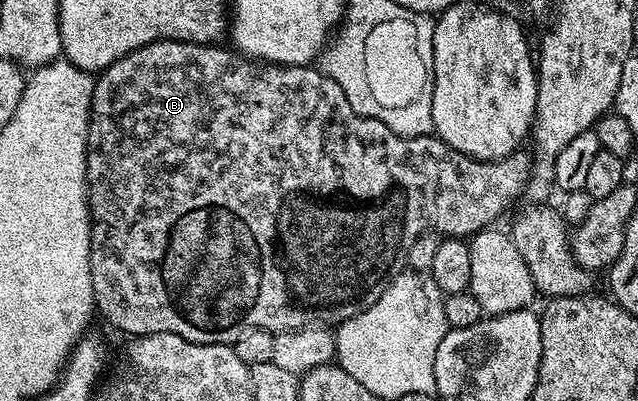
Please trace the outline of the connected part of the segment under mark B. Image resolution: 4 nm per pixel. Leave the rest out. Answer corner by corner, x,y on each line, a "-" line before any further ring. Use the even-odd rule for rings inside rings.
157,39
157,40
156,40
156,41
155,41
155,42
154,42
154,43
148,43
148,44
147,44
147,45
143,45
143,46
142,46
142,47
140,47
140,48
139,48
139,49
135,49
135,50
134,50
134,51
132,51
132,52
131,52
131,53
127,53
127,54
126,54
126,55
124,55
124,56
123,56
123,57
119,57
119,61
115,61
115,62
114,62
114,63
112,63
112,64
111,64
111,65
110,65
110,67
107,67
107,68
105,68
105,70
104,70
104,71
102,71
102,72
100,72
100,74
98,74
98,75
97,75
97,76
96,76
96,79
95,79
95,82
94,82
94,85
93,85
93,96
92,96
92,97
91,97
91,107
90,107
90,109
89,109
89,147
88,147
88,148
87,148
87,150
85,150
85,185
86,185
86,188
87,188
87,198
88,198
88,201
89,201
89,222
90,222
90,225
89,225
89,268
90,268
90,269
91,269
91,285
92,285
92,286
93,286
93,302
94,302
94,304
95,304
95,307
96,307
96,310
97,310
97,311
98,311
98,312
99,312
99,315
100,315
100,311
101,311
101,315
102,315
102,317
103,317
103,318
105,318
105,319
106,319
106,321
107,321
107,322
109,322
109,323
110,323
110,325
111,325
111,326
113,326
113,327
118,327
118,329
119,329
119,330
121,330
121,331
126,331
126,333
127,333
127,334
126,334
126,336
129,336
129,337
136,337
136,336
138,336
138,335
150,335
150,334
151,334
151,333
175,333
175,334
176,334
176,335
178,335
178,336
179,336
179,337
183,337
183,338
184,338
184,339
186,339
186,340
187,340
187,341
191,341
191,342
192,342
192,343
228,343
228,344
230,344
230,345
232,345
232,343
233,343
233,342
234,342
234,341
236,341
236,339
237,339
237,336
238,336
238,335
240,335
240,334
241,334
241,332
242,332
242,331
250,331
250,330
251,330
251,329
263,329
263,330
264,330
264,331
272,331
272,332
274,332
274,333
276,333
276,332
278,332
278,331
295,331
295,330
298,330
298,329
300,329
300,328
302,328
302,327
307,327
307,326
310,326
310,325
329,325
329,324
325,324
325,323
333,323
333,324
332,324
332,325
339,325
339,324
341,324
341,322
343,322
343,320
345,320
345,319
350,319
350,318
351,318
351,317
355,317
355,316
356,316
356,315
357,315
357,314
358,314
358,313
360,313
360,312
361,312
361,311
365,311
365,310
367,310
367,308
369,308
369,306
371,306
371,305
372,305
372,304
373,304
373,303
374,303
374,302
375,302
375,301
379,301
379,297
383,297
383,293
384,293
384,292
385,292
385,284
386,284
386,283
388,283
388,282
389,282
389,280
390,280
390,279
392,279
392,278
393,278
393,276
394,276
394,274
395,274
395,272
396,272
396,271
397,271
397,270
398,270
398,268
400,268
400,267
401,267
401,266
402,266
402,263
403,263
403,260
404,260
404,259
405,259
405,258
406,258
406,255
407,255
407,253
408,253
408,250
409,250
409,249
411,249
411,245
413,245
413,244
415,244
415,239
416,239
416,238
419,238
419,237
420,237
420,235
421,235
421,234
423,234
423,233
425,233
425,232
436,232
436,233
440,233
440,234
441,234
441,235
442,235
442,236
445,236
445,237
472,237
472,236
474,236
474,235
476,235
476,234
477,234
477,232
478,232
478,231
483,231
483,230
486,230
486,228
488,228
488,227
489,227
489,226
490,226
490,225
493,225
493,224
496,224
496,223
493,223
493,222
495,222
495,221
496,221
496,219
497,219
497,218
499,218
499,217
500,217
500,215
501,215
501,214
503,214
503,213
504,213
504,211
505,211
505,210
507,210
507,209
508,209
508,207
509,207
509,206
511,206
511,205
512,205
512,203
513,203
513,202
515,202
515,201
516,201
516,199
517,199
517,198
519,198
519,197
520,197
520,195
521,195
521,198
522,198
522,196
524,196
524,195
525,195
525,194
526,194
526,191
527,191
527,188
528,188
528,186
529,186
529,177
530,177
530,175
532,175
532,173
533,173
533,165
534,165
534,162
535,162
535,159
534,159
534,156
533,156
533,155
532,155
532,154
530,154
530,152
529,152
529,155
528,155
528,153
527,153
527,152
525,152
525,149
518,149
518,150
516,150
516,151
514,151
514,152
513,152
513,154
512,154
512,155
508,155
508,157
507,157
507,158
505,158
505,159
495,159
495,160
492,160
492,161
482,161
482,160
480,160
480,159
472,159
472,158
471,158
471,156
469,156
469,155
464,155
464,154
463,154
463,153
459,153
459,152
458,152
458,151
456,151
456,150
455,150
455,149
451,149
451,145
447,145
447,144
446,144
446,143
444,143
444,142
443,142
443,140
441,140
441,139
438,139
438,138
436,138
436,137
434,137
434,136
433,136
433,135
432,135
432,134
428,134
428,135
400,135
400,134
399,134
399,133
395,133
395,132
394,132
394,131
392,131
392,130
391,130
391,129
387,129
387,125
383,125
383,121
375,121
375,120
374,120
374,119
372,119
372,118
371,118
371,117
362,117
362,116
361,116
361,115
357,115
357,114
356,114
356,113
355,113
355,109
351,109
351,101
347,101
347,97
346,97
346,96
345,96
345,94
344,94
344,93
343,93
343,89
339,89
339,85
338,85
338,84
337,84
337,82
335,82
335,80
333,80
333,78
332,78
332,77
331,77
331,76
329,76
329,75
327,75
327,74
325,74
325,72
324,72
324,70
321,70
321,69
318,69
318,68
317,68
317,67
316,67
316,66
313,66
313,65
306,65
306,66
304,66
304,67
287,67
287,66
284,66
284,65
265,65
265,66
262,66
262,67
261,67
261,68
260,68
260,69
261,69
261,70
262,70
262,71
256,71
256,69
255,69
255,68
253,68
253,67
256,67
256,66
254,66
254,64
253,64
253,63
252,63
252,62
250,62
250,60
249,60
249,59
248,59
248,58
245,58
245,57
242,57
242,56
241,56
241,55
240,55
240,54
238,54
238,52
237,52
237,51
236,51
236,50
233,50
233,49
230,49
230,48
229,48
229,47
228,47
228,46
226,46
226,47
227,47
227,48
225,48
225,47
221,47
221,46
222,46
222,45
210,45
210,44
207,44
207,43
181,43
181,42
180,42
180,41
178,41
178,39

